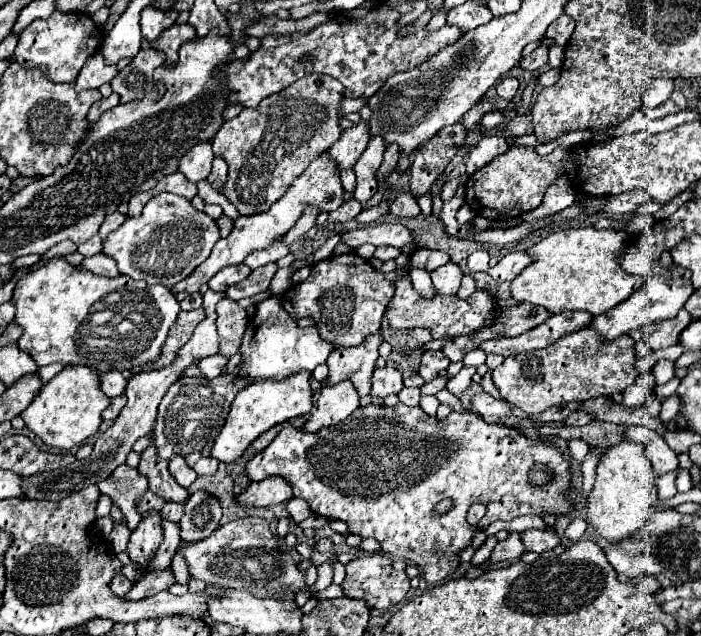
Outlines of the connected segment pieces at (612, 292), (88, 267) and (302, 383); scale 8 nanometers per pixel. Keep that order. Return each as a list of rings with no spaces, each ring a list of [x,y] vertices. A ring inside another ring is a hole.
[[[569,228],[555,232],[527,250],[537,260],[511,282],[511,296],[519,302],[543,306],[553,314],[565,310],[585,310],[593,316],[605,314],[645,282],[619,266],[619,254],[625,252],[627,238],[623,230]]]
[[[95,254],[95,256],[91,256],[91,258],[85,258],[77,268],[83,270],[83,272],[97,274],[97,276],[109,276],[109,278],[119,276],[119,270],[117,270],[115,260],[111,260],[111,258],[105,256],[105,254]]]
[[[297,372],[295,376],[289,376],[287,380],[257,380],[243,388],[229,410],[229,416],[219,432],[219,436],[213,442],[211,456],[219,462],[231,464],[237,458],[243,456],[243,452],[251,446],[251,442],[273,428],[275,424],[287,422],[297,416],[305,416],[311,410],[311,386],[309,386],[309,372]]]

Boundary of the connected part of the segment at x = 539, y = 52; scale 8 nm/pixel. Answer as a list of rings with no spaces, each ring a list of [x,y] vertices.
[[[541,44],[541,46],[539,46],[539,48],[535,48],[529,56],[521,58],[519,68],[521,68],[521,70],[529,70],[529,72],[543,68],[543,66],[547,64],[547,52],[549,52],[549,48]]]

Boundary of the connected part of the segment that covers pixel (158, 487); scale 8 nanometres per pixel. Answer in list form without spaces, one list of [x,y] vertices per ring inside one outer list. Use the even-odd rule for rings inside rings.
[[[151,438],[151,444],[141,452],[141,462],[139,462],[139,472],[149,478],[149,490],[165,498],[167,502],[185,502],[187,500],[187,490],[175,482],[175,478],[167,470],[167,460],[159,460],[155,442]]]

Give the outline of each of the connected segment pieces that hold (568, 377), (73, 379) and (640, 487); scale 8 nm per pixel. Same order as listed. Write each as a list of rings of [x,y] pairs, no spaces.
[[[583,328],[559,338],[543,350],[505,358],[503,364],[491,372],[493,384],[503,400],[527,414],[539,414],[551,406],[583,402],[597,396],[612,396],[623,392],[637,378],[633,344],[631,336],[619,336],[619,340],[611,340],[611,344],[599,344],[599,334],[593,328]]]
[[[67,366],[41,388],[41,394],[21,412],[21,418],[25,426],[43,440],[43,444],[69,450],[97,432],[101,412],[107,408],[107,404],[109,398],[99,388],[99,378],[91,368]]]
[[[623,438],[619,444],[607,448],[595,468],[595,484],[589,492],[587,504],[587,514],[595,530],[609,542],[631,538],[635,530],[639,530],[647,522],[649,514],[653,512],[655,500],[657,480],[643,446],[639,442]]]

